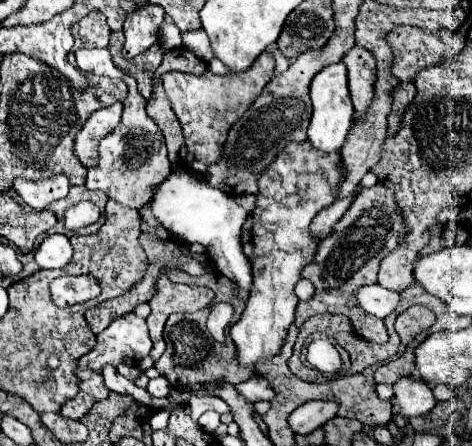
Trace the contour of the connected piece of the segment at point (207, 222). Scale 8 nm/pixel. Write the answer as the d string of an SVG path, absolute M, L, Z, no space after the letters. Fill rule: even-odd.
M174 169L162 183L154 187L150 209L152 209L152 215L172 235L182 237L186 243L206 245L208 255L214 257L216 269L238 287L250 289L252 285L250 261L244 257L242 243L240 243L240 233L248 217L248 211L244 211L230 195L210 187L206 181L196 179L196 175L192 175L186 169Z

